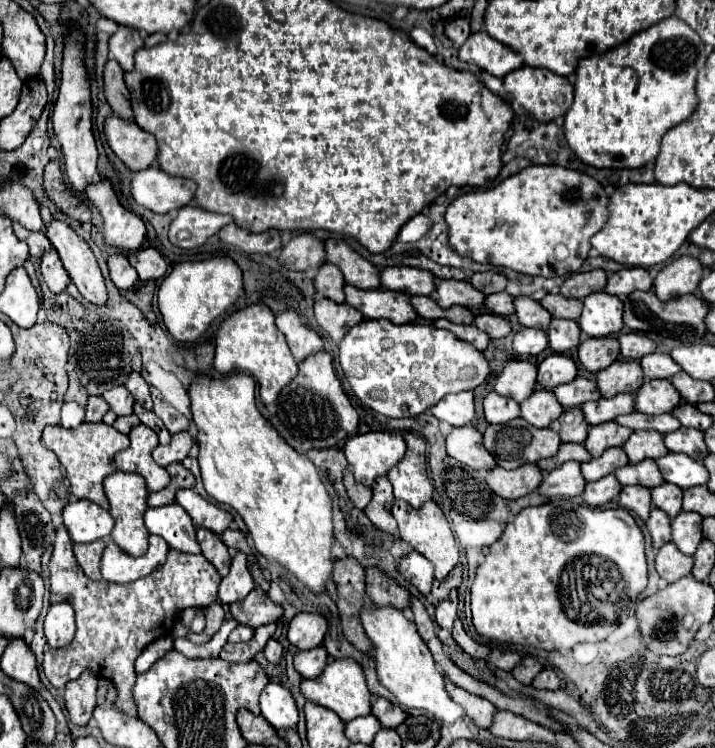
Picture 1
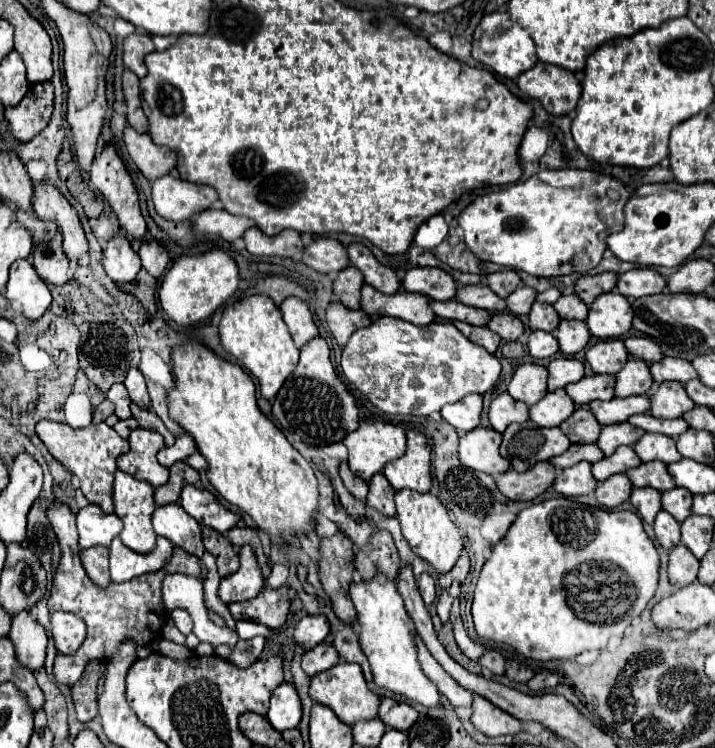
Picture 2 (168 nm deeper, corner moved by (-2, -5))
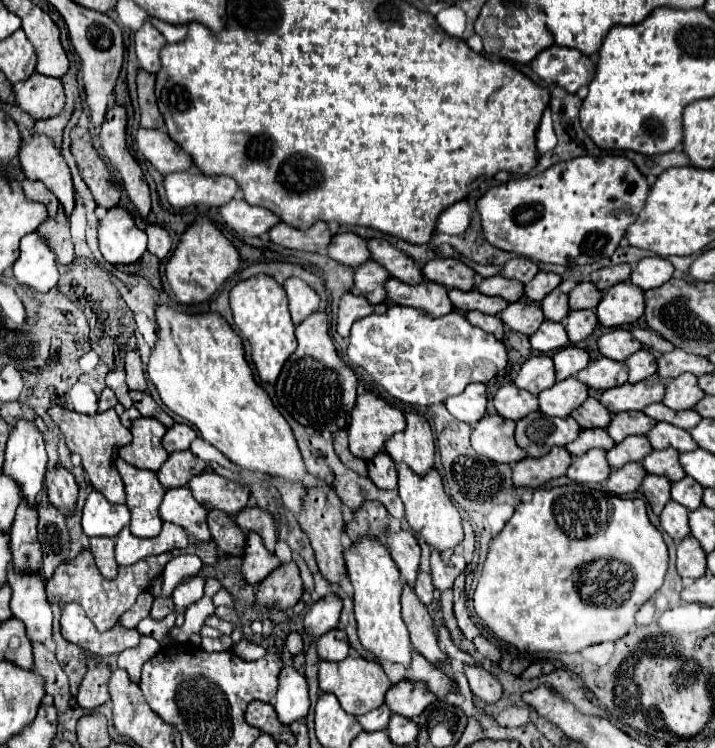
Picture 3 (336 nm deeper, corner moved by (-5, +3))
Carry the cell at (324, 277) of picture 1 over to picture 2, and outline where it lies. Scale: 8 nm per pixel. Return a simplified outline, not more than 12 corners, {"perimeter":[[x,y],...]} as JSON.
{"perimeter":[[355,266],[335,278],[335,300],[359,310],[359,288],[365,284]]}

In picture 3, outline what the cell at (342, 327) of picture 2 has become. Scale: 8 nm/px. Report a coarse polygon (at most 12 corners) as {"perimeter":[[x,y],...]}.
{"perimeter":[[344,294],[338,304],[336,328],[342,338],[350,326],[370,314],[386,312],[364,296]]}

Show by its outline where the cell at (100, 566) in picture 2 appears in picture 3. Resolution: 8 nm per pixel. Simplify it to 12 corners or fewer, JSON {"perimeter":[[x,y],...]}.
{"perimeter":[[90,538],[90,552],[100,574],[118,572],[112,538]]}

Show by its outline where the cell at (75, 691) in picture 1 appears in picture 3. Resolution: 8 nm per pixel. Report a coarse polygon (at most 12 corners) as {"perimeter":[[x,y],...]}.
{"perimeter":[[86,654],[78,704],[94,710],[110,700],[106,664]]}

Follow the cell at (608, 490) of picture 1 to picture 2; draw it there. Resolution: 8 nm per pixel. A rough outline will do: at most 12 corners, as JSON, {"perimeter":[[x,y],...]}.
{"perimeter":[[627,474],[599,482],[599,504],[615,508],[629,500],[633,490]]}

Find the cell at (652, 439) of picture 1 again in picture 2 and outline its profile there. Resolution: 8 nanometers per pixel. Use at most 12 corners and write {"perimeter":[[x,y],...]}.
{"perimeter":[[645,434],[633,448],[643,462],[681,458],[675,440]]}

